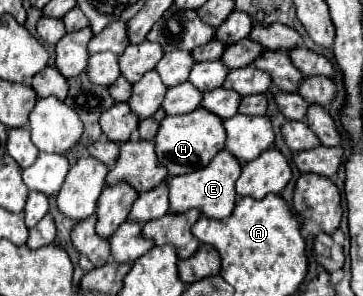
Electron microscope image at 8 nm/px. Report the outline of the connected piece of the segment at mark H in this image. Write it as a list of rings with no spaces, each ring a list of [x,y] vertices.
[[[198,107],[184,115],[174,117],[168,115],[160,123],[156,135],[156,153],[158,159],[162,159],[162,165],[168,167],[170,175],[186,175],[206,167],[212,161],[212,157],[224,149],[224,143],[226,143],[226,129],[222,125],[222,119],[218,119],[218,115],[210,113],[208,109]]]

